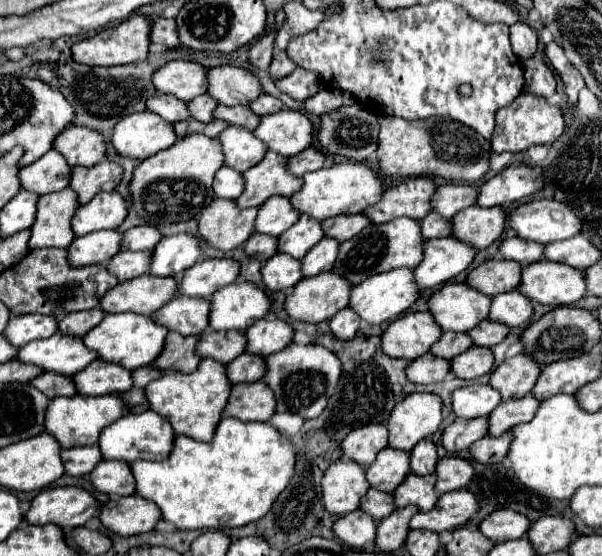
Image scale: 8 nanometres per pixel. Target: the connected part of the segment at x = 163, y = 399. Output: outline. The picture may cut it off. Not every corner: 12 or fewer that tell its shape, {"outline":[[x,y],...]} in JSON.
{"outline":[[202,358],[166,372],[146,396],[180,436],[210,442],[232,382]]}

